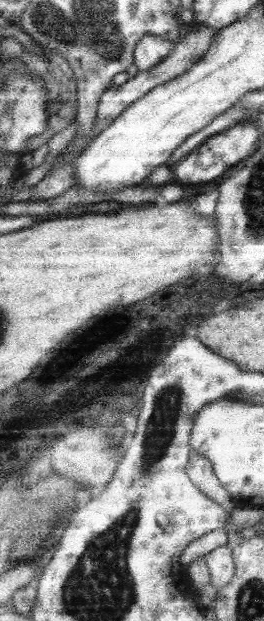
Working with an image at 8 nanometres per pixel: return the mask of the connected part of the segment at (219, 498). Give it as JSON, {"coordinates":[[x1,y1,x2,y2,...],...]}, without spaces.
{"coordinates":[[191,450,186,471,191,482,197,486,197,489,209,496,209,499,212,499,215,503,219,503,225,511,230,513,236,508,233,498,218,481,213,467,209,459,205,458,205,455,197,452,197,450]]}

